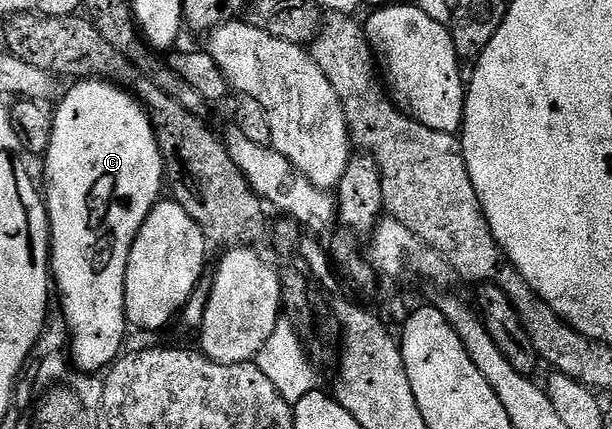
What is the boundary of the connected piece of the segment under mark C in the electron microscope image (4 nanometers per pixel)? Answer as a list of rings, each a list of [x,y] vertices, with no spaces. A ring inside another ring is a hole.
[[[78,80],[62,98],[58,111],[53,111],[52,140],[48,144],[44,161],[46,161],[46,190],[44,186],[44,201],[46,212],[50,215],[50,265],[52,278],[56,283],[56,294],[62,297],[60,313],[66,319],[66,328],[69,334],[68,353],[77,369],[91,376],[105,371],[114,365],[123,353],[122,341],[126,338],[128,323],[126,320],[126,269],[128,256],[144,220],[152,212],[152,208],[160,201],[164,194],[164,179],[166,168],[162,164],[162,153],[154,135],[154,125],[150,123],[150,116],[145,106],[127,92],[123,87],[109,80]]]

